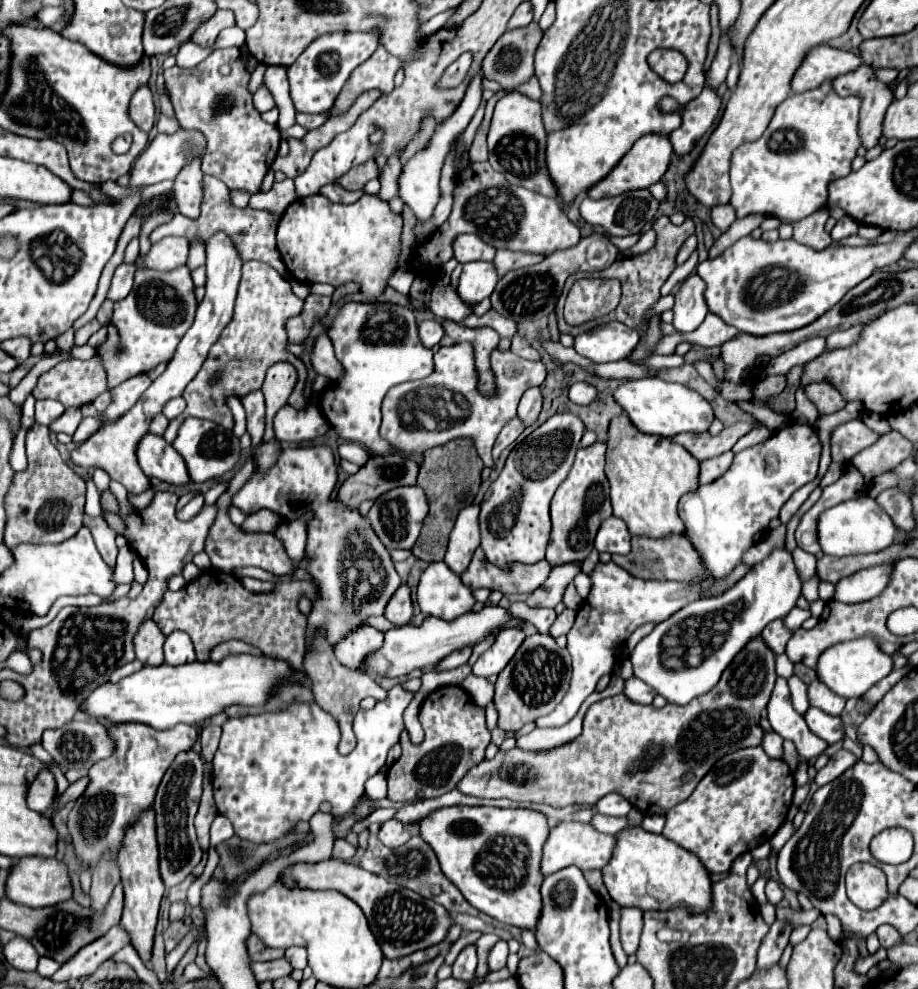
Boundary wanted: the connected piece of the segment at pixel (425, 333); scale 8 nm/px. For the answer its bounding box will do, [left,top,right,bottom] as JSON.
[420,320,444,348]

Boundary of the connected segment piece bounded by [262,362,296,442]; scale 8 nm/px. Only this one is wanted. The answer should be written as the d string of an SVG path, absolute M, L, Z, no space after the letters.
M278 362L268 370L266 382L262 386L264 398L266 398L266 430L264 430L264 442L274 438L274 430L272 430L272 418L276 416L276 412L286 406L288 394L292 392L292 388L296 386L296 370L292 364L286 362Z

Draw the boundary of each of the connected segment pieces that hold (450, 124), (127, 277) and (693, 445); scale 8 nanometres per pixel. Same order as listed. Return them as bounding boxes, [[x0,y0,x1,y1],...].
[[398,74,484,220],[106,262,136,302],[672,422,758,462]]

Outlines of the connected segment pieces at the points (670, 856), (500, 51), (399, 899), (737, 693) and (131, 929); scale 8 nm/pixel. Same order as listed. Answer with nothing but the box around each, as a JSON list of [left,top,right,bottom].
[[602,826,712,912],[482,24,542,88],[280,858,452,958],[456,638,774,814],[118,810,164,964]]

